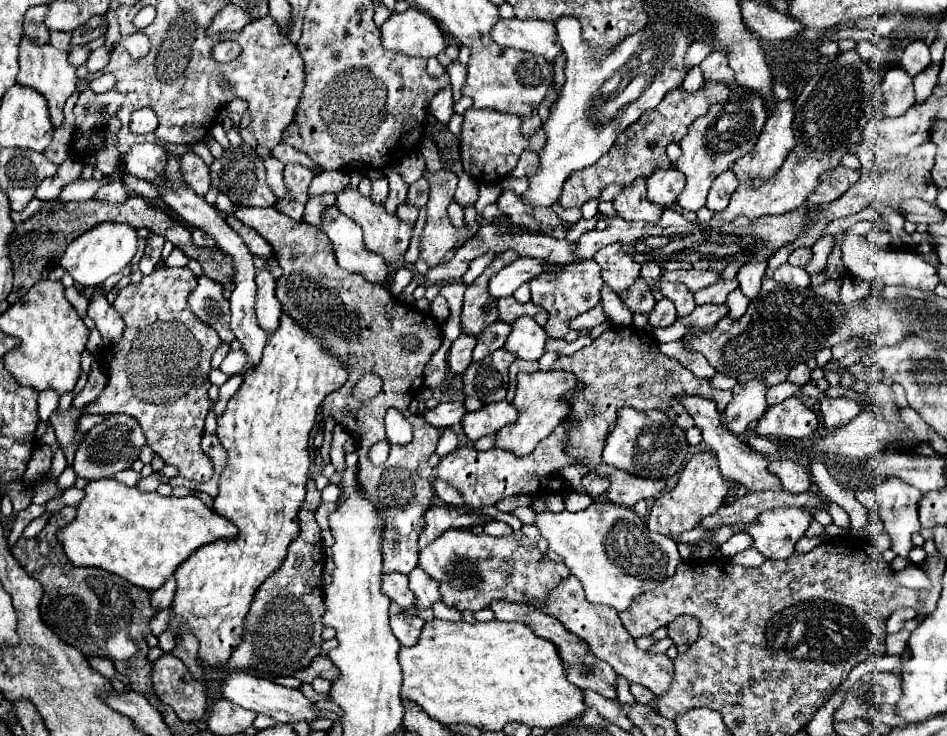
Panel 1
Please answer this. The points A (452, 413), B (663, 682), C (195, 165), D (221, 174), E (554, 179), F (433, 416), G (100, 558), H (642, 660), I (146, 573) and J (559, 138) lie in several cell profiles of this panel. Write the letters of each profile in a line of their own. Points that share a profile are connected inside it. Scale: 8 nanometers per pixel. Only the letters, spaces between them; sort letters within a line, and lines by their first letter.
A F
B H
C
D
E J
G I

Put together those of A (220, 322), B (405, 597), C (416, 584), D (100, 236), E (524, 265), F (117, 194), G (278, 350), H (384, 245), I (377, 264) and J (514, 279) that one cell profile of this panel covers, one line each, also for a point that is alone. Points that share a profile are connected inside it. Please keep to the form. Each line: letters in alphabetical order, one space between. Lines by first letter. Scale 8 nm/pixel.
A
B
C
D
E J
F
G
H
I

